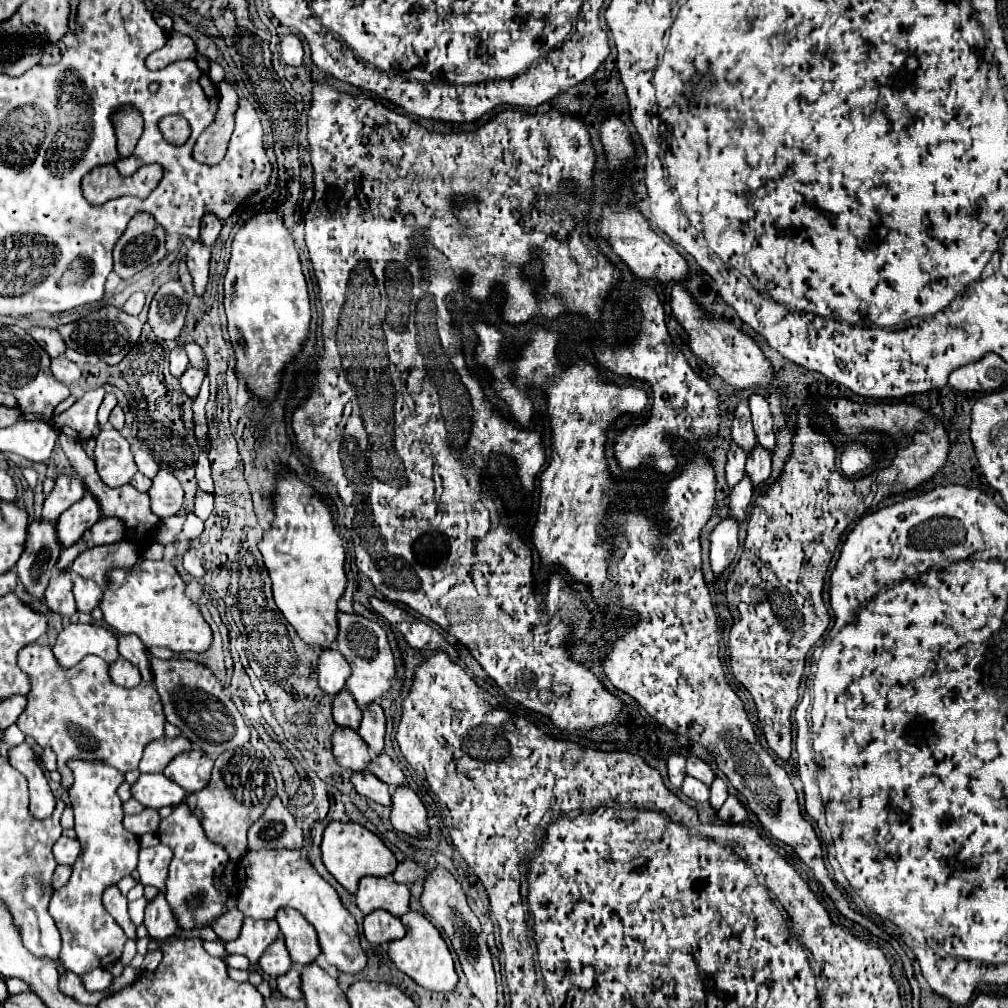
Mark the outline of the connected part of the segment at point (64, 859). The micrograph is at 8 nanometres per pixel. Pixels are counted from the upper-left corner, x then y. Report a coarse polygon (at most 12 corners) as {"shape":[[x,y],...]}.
{"shape":[[60,837],[54,845],[58,865],[74,865],[80,841]]}

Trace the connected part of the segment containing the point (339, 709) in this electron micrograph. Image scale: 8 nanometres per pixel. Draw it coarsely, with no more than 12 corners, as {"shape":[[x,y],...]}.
{"shape":[[344,689],[334,697],[338,727],[358,729],[362,709]]}

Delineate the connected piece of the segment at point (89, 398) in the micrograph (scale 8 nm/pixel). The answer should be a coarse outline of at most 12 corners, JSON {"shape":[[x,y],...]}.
{"shape":[[106,391],[84,393],[54,419],[56,429],[74,439],[92,439],[98,407]]}

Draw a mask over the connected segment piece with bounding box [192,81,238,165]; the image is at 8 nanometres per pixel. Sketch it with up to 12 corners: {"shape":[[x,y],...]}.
{"shape":[[228,83],[217,88],[216,121],[204,129],[194,159],[214,165],[226,155],[234,131],[238,95]]}

